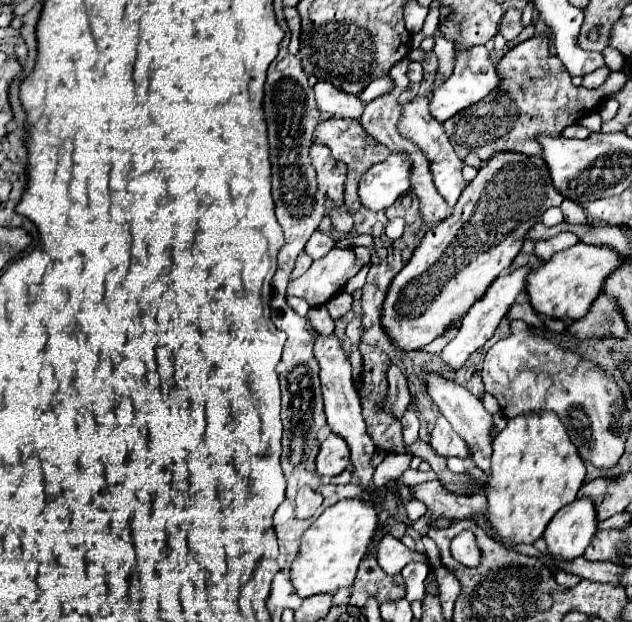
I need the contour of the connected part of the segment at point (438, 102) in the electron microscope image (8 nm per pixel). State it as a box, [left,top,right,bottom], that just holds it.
[429,47,499,121]

